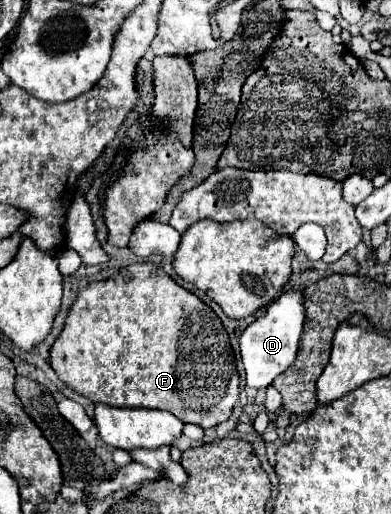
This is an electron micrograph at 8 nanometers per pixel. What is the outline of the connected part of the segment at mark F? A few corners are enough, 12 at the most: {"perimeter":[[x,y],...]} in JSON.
{"perimeter":[[152,262],[80,290],[48,358],[108,406],[212,428],[222,320]]}

